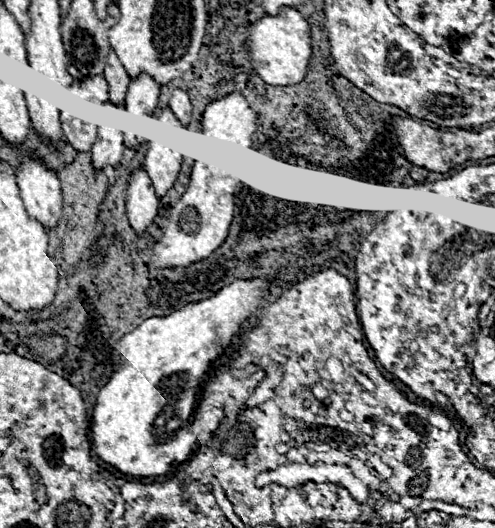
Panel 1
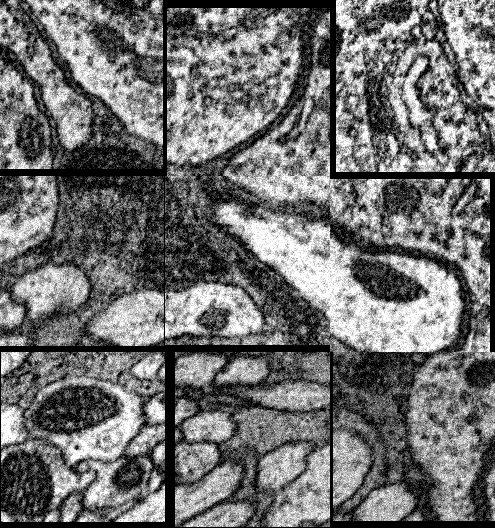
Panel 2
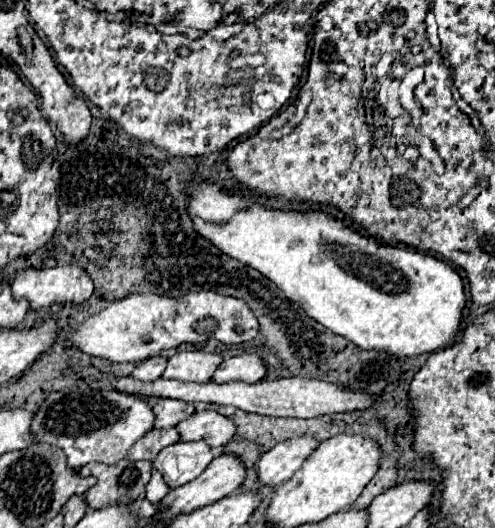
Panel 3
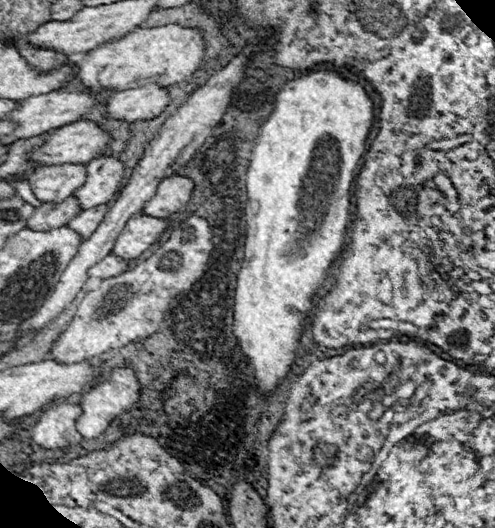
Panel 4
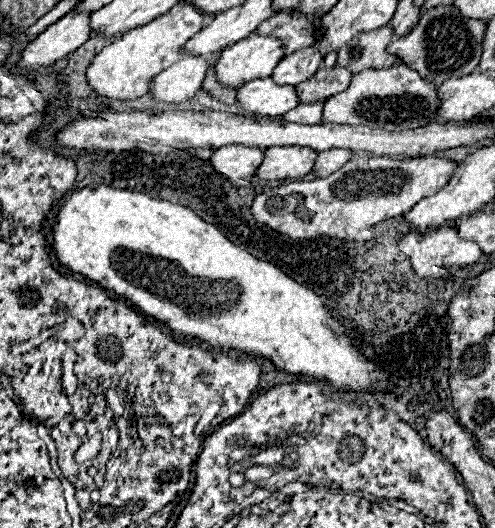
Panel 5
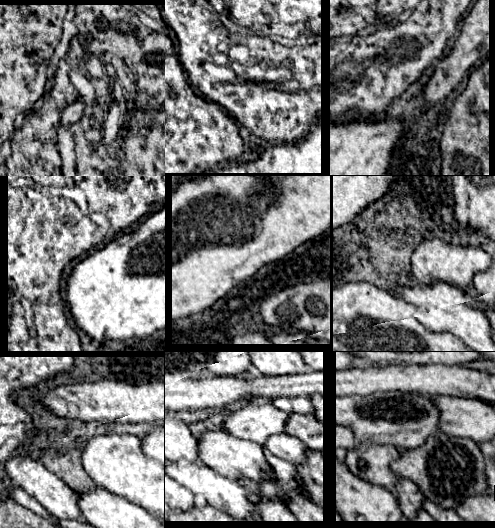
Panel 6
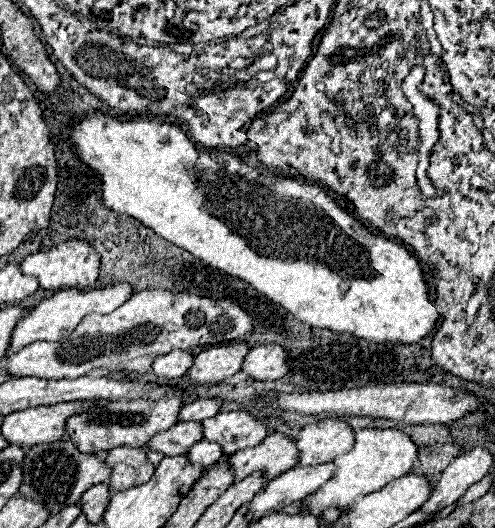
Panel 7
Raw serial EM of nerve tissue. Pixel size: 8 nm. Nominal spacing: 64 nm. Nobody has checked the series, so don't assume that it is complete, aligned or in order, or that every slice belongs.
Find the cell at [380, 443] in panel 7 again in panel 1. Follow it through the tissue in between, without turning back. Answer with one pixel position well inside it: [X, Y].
[23, 267]

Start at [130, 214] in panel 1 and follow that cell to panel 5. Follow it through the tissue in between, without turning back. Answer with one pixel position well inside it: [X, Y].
[232, 161]

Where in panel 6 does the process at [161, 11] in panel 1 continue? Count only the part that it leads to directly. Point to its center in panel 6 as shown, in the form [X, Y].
[400, 419]

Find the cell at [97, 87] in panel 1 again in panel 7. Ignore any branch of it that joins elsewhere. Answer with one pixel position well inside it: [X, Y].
[205, 453]

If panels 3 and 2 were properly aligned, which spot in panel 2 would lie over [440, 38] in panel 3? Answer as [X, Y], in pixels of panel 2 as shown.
[445, 34]

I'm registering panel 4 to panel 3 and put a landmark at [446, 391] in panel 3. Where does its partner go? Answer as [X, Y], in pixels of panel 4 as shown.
[281, 31]

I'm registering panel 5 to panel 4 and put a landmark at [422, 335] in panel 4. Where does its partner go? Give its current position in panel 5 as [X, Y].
[195, 447]

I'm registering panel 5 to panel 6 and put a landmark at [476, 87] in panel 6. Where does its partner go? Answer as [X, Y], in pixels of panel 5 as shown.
[486, 436]

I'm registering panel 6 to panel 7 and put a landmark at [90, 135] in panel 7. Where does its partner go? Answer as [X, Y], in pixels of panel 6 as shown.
[410, 127]

